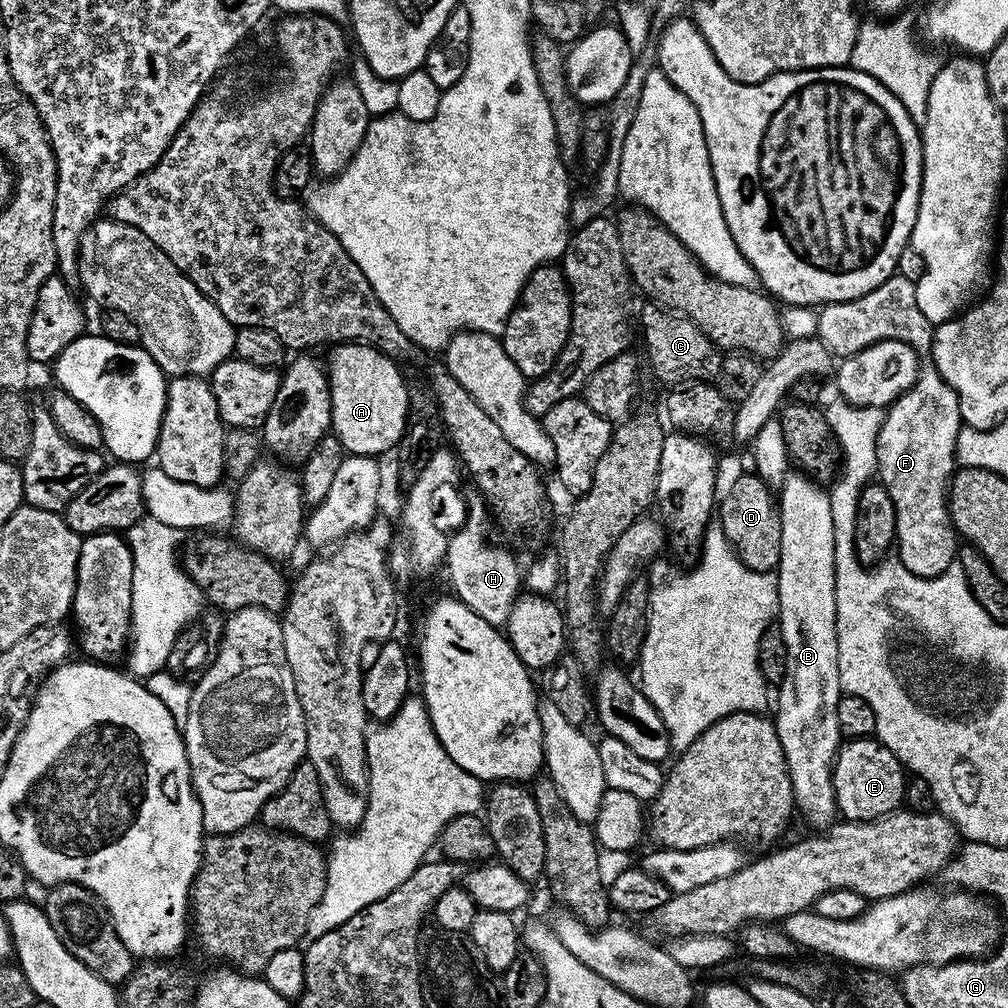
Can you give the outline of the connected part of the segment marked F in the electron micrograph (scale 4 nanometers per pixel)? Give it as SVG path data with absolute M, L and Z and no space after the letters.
M894 274L882 286L870 290L857 300L845 300L842 304L825 304L819 309L816 322L816 336L833 354L851 354L869 347L878 340L896 339L908 343L920 359L917 378L908 392L889 404L884 412L884 421L878 430L876 439L876 470L879 483L890 494L894 501L894 518L896 519L895 555L910 570L910 574L929 580L942 574L958 560L958 533L952 526L948 513L947 490L949 483L957 471L956 443L962 427L960 419L960 403L956 392L938 374L932 361L932 334L934 326L918 310L916 286L905 276Z

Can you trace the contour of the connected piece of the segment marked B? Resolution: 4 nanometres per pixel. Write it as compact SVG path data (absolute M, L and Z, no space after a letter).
M789 474L785 476L784 483L778 492L778 507L780 510L780 525L782 526L782 550L780 551L780 564L775 568L774 575L778 582L778 598L780 599L780 610L778 613L778 626L782 630L782 638L786 638L786 678L778 686L777 694L774 696L774 708L776 704L776 716L774 723L778 730L778 738L782 742L782 750L786 754L786 766L792 783L792 798L795 807L813 824L813 829L827 830L831 828L837 819L836 799L834 798L834 786L832 785L832 763L836 760L836 753L840 751L842 737L838 726L838 702L842 695L839 682L838 662L838 634L836 633L836 525L837 517L832 517L834 505L832 497L827 491L820 488L821 485L815 479L804 474Z

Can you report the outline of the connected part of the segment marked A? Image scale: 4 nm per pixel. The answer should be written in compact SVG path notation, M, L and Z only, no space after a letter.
M340 342L335 345L336 348L329 354L328 360L326 356L326 367L328 370L328 381L330 382L330 398L332 399L332 426L331 431L338 438L338 442L342 442L345 453L349 456L375 456L383 457L383 452L388 452L397 447L401 438L404 436L404 427L406 427L406 414L408 413L408 384L404 376L400 373L401 365L397 361L392 360L389 356L377 350L371 344L363 342Z

